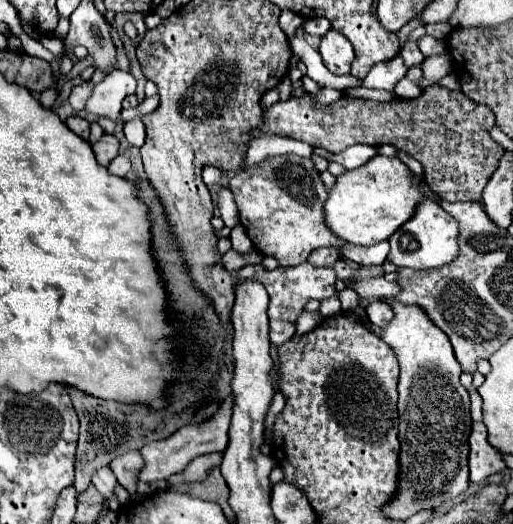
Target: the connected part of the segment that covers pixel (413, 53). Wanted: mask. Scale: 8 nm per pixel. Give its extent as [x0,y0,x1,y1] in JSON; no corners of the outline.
[401,27,425,67]

